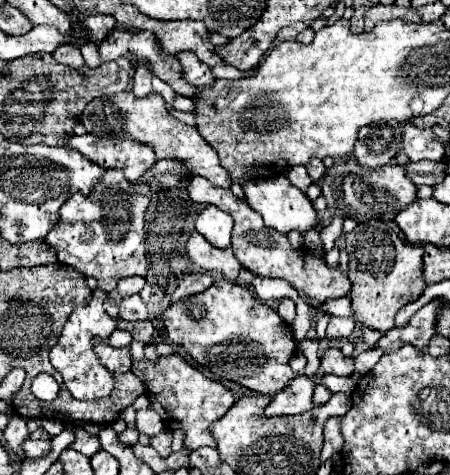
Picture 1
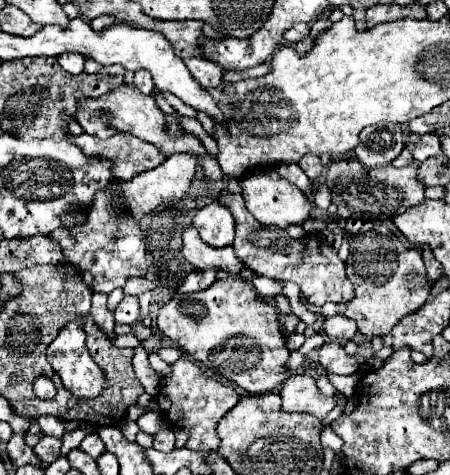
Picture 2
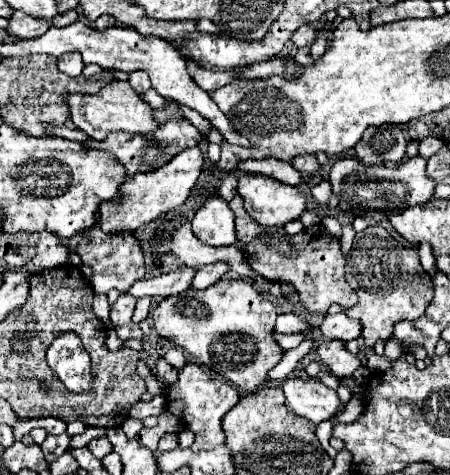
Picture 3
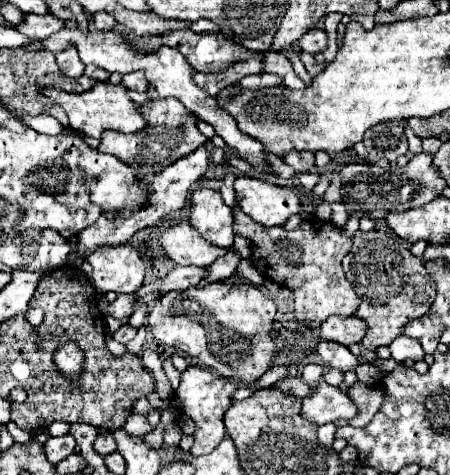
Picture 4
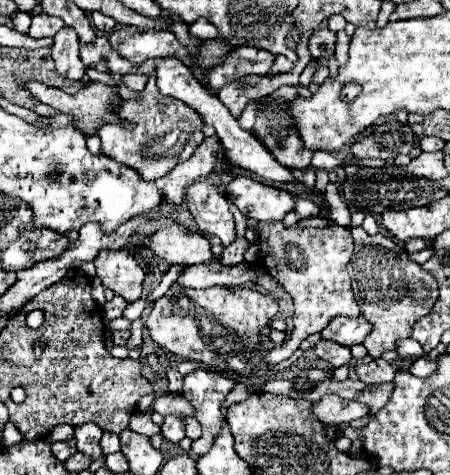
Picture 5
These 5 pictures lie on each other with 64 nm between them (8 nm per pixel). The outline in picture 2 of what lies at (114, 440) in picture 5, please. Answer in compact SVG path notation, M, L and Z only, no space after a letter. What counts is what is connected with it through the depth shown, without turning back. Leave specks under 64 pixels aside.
M88 434L88 436L80 442L80 450L84 450L88 456L96 458L96 456L100 456L106 448L104 448L104 444L102 444L102 440L100 440L98 434Z

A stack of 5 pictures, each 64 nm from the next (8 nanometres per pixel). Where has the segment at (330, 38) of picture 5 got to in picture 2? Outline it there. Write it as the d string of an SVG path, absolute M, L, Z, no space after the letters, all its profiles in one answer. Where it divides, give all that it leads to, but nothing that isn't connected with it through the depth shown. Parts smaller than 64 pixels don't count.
M296 24L292 26L290 30L284 32L284 42L290 42L290 44L296 44L300 38L304 38L308 34L308 24Z

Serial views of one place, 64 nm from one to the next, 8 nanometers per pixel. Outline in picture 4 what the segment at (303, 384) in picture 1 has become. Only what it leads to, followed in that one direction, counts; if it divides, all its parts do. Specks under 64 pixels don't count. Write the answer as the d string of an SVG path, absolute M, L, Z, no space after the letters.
M318 382L312 390L310 396L306 398L296 398L294 394L288 394L290 400L300 400L302 408L300 414L306 420L312 420L314 424L326 424L326 422L334 422L336 418L354 418L358 408L354 406L354 402L344 396L342 392L338 392L338 388L328 386L326 382Z

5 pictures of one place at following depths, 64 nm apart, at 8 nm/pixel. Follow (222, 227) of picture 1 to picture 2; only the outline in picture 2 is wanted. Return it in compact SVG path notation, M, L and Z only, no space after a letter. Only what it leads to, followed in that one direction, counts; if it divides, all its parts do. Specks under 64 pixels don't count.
M212 202L200 208L194 216L194 226L200 232L200 238L214 248L230 246L234 240L234 218L222 204Z

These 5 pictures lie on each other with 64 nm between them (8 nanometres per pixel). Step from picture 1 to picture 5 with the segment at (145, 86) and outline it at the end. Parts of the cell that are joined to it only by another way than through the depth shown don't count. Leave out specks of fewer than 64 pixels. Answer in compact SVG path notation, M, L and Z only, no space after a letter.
M128 74L128 76L122 76L122 82L130 88L130 90L134 90L134 92L142 92L144 90L144 86L146 86L146 76L144 74Z

